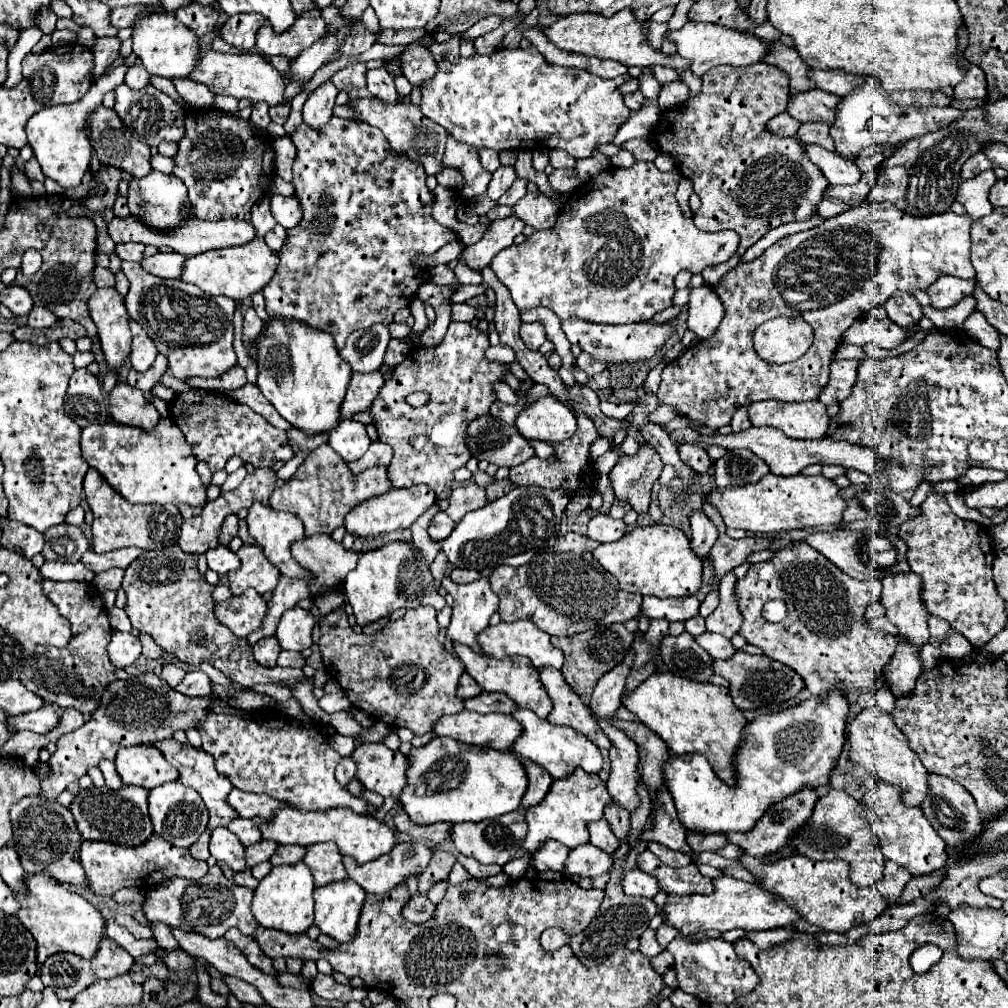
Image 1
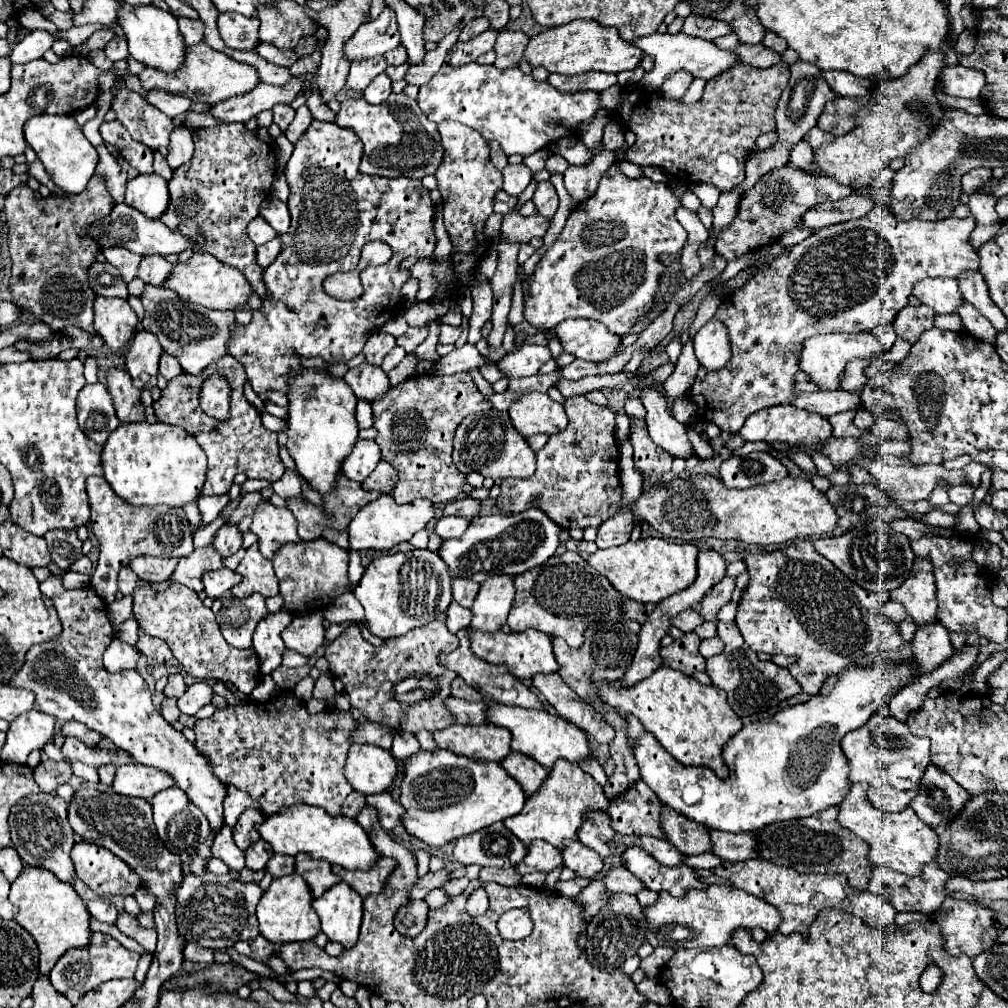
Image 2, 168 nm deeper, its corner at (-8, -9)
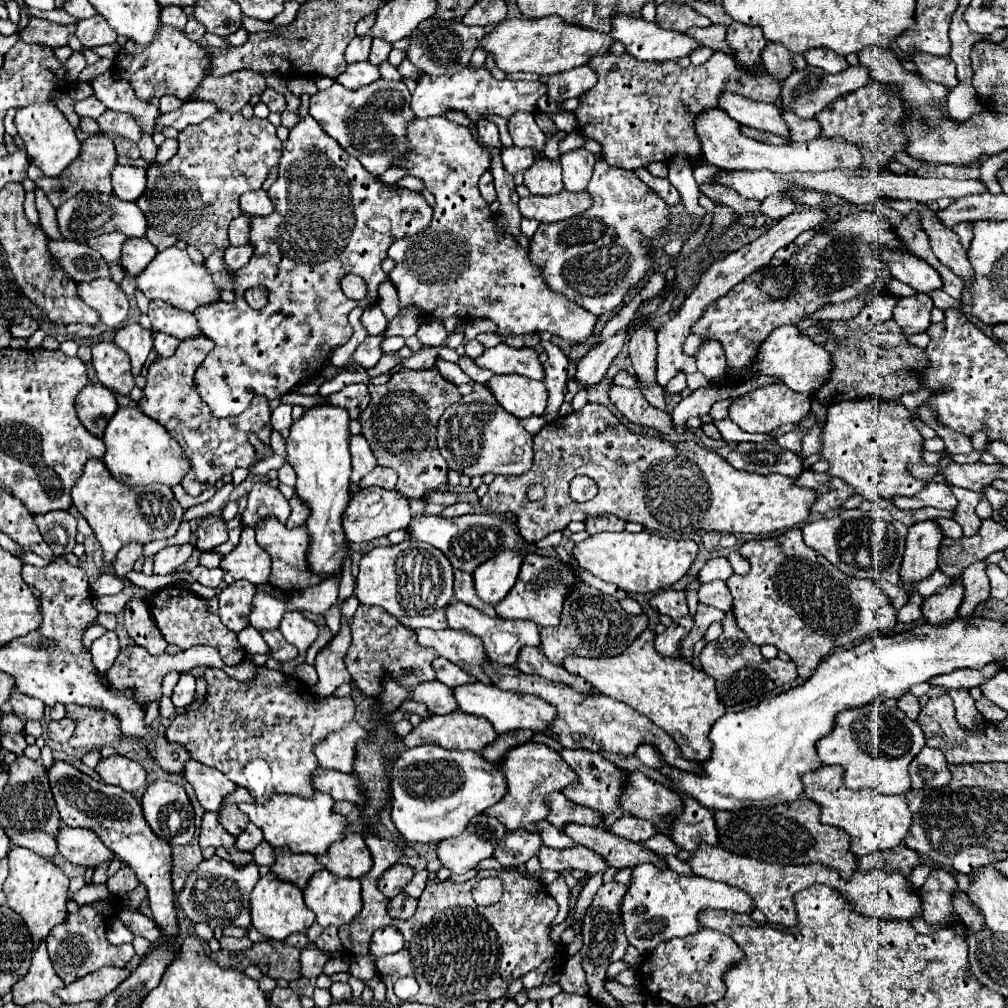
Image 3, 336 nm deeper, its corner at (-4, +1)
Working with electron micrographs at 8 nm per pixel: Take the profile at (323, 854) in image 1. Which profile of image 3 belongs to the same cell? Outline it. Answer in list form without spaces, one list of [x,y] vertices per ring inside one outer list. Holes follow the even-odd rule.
[[[276,848],[274,852],[276,864],[272,866],[272,872],[298,888],[306,888],[310,878],[324,868],[312,854],[294,854],[290,848]]]

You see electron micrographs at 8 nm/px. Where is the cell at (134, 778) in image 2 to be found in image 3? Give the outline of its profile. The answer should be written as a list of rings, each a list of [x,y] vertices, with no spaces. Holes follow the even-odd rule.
[[[114,754],[106,760],[100,760],[100,764],[96,766],[96,772],[100,774],[100,778],[106,784],[120,786],[126,792],[136,792],[148,784],[146,770],[142,768],[142,764],[138,764],[130,758],[124,758],[120,754]]]

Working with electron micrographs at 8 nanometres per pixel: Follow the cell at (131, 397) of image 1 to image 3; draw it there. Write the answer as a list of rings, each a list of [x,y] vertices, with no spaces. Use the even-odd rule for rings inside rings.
[[[98,342],[92,346],[92,364],[100,384],[120,396],[130,396],[130,390],[134,388],[134,376],[130,372],[126,352],[116,348],[116,344]]]

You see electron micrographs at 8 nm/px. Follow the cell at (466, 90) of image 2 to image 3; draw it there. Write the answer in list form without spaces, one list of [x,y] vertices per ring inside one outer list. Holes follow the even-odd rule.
[[[466,66],[460,72],[452,76],[432,76],[432,74],[422,74],[416,82],[416,90],[412,94],[412,112],[416,118],[430,118],[438,114],[448,114],[448,112],[462,112],[466,118],[472,122],[488,120],[490,114],[502,116],[502,118],[512,118],[516,112],[530,112],[534,114],[540,96],[548,92],[546,84],[534,80],[496,80],[486,66],[474,68]]]

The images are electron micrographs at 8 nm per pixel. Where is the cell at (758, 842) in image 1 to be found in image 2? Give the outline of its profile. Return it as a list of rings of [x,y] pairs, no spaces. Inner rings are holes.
[[[708,830],[712,838],[712,854],[722,860],[740,862],[756,856],[756,838],[752,834],[732,834],[722,830]]]

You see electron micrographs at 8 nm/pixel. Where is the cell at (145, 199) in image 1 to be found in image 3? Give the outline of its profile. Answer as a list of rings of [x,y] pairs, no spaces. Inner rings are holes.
[[[116,166],[112,170],[114,194],[122,200],[136,202],[146,190],[146,170],[136,166]]]

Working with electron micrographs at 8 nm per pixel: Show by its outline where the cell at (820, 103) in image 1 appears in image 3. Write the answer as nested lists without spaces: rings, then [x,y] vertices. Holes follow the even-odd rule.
[[[870,82],[846,96],[840,96],[834,102],[830,102],[822,112],[816,114],[816,120],[822,126],[822,136],[828,136],[828,138],[840,136],[840,138],[864,148],[864,164],[866,164],[864,168],[886,168],[888,162],[892,160],[892,154],[906,148],[906,136],[902,134],[902,126],[900,126],[902,114],[904,114],[904,104],[902,104],[896,88]]]

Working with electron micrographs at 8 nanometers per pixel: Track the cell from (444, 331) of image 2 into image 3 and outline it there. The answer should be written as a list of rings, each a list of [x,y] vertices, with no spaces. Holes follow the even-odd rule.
[[[428,316],[424,318],[422,326],[418,328],[416,336],[420,338],[422,344],[426,346],[438,346],[442,340],[446,340],[448,332],[444,330],[444,322],[440,318],[434,318],[434,316]]]

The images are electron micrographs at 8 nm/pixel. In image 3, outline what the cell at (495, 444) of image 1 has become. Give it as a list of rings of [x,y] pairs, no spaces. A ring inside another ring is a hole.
[[[474,384],[474,392],[464,396],[462,400],[454,402],[452,406],[446,408],[444,416],[440,418],[438,424],[438,448],[448,462],[450,470],[456,470],[458,474],[468,474],[468,476],[484,476],[486,472],[492,474],[526,474],[532,468],[532,436],[522,428],[520,420],[516,416],[504,412],[492,392],[484,388],[482,384]]]

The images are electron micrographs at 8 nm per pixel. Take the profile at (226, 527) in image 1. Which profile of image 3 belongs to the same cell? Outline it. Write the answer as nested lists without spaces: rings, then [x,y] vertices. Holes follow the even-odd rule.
[[[206,516],[196,530],[196,548],[206,552],[228,540],[228,526],[222,516]]]

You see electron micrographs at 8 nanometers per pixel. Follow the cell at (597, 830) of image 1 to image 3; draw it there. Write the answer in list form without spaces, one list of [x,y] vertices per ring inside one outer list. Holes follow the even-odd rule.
[[[554,792],[552,796],[548,796],[548,804],[552,808],[552,812],[548,814],[548,822],[554,824],[560,830],[564,830],[564,826],[570,824],[570,822],[598,826],[600,820],[602,820],[602,816],[596,810],[584,808],[580,804],[574,804],[562,792]]]

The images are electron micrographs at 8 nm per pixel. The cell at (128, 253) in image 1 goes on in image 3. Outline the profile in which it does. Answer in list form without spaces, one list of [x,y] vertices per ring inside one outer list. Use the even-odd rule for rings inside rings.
[[[112,232],[112,234],[104,234],[104,236],[98,236],[98,238],[88,240],[88,246],[92,246],[94,250],[98,250],[106,262],[120,264],[124,242],[126,242],[126,236],[124,234]]]

